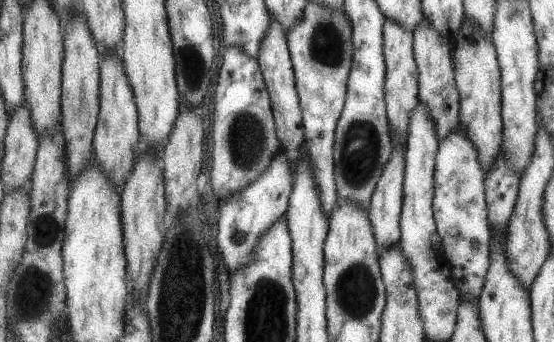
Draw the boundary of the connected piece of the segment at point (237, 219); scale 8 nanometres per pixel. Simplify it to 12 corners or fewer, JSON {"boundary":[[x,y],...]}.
{"boundary":[[280,151],[221,202],[215,243],[229,274],[253,261],[286,212],[292,175]]}

